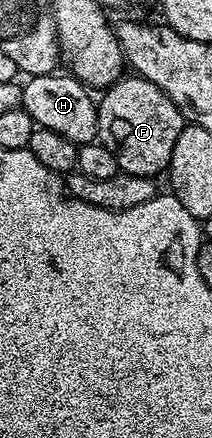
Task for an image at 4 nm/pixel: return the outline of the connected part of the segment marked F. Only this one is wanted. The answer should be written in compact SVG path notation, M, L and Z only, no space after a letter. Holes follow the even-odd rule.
M136 73L124 77L104 88L97 105L99 129L96 142L111 149L118 172L139 177L157 177L168 172L171 153L175 153L175 141L187 126L182 108L167 98L163 89L151 85ZM182 115L182 116L181 116Z

